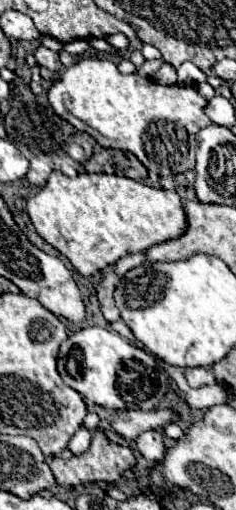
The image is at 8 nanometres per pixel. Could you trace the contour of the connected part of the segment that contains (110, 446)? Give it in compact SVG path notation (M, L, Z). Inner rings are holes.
M97 430L93 440L91 440L91 446L89 450L83 454L83 456L73 456L69 460L61 460L59 456L53 458L51 462L51 470L55 474L55 480L59 486L79 486L79 484L85 484L85 482L115 482L127 468L131 468L135 464L135 456L133 456L133 450L131 448L125 448L125 446L119 446L111 440L105 438L103 430Z

